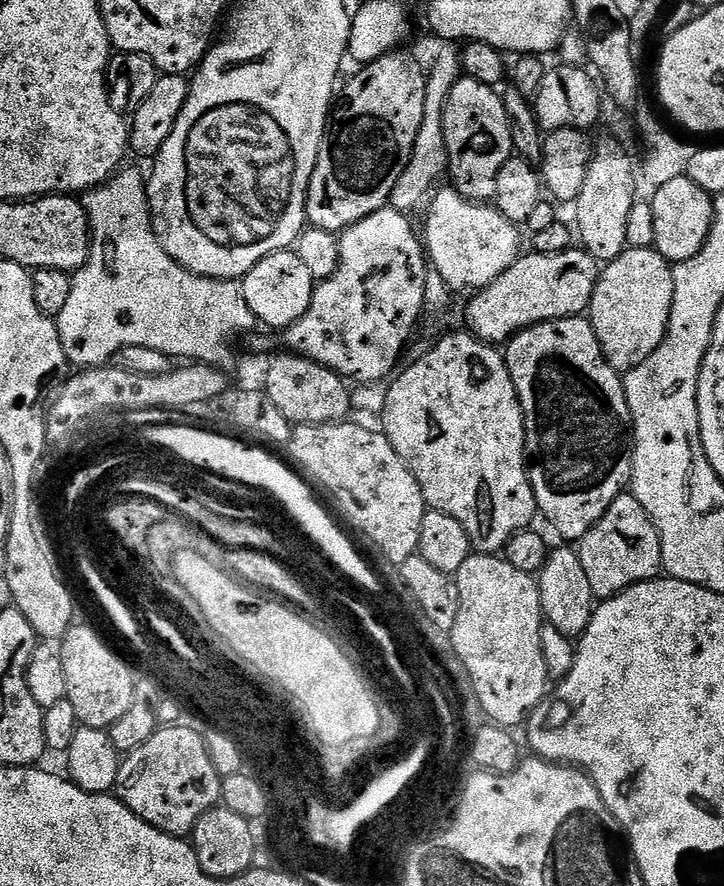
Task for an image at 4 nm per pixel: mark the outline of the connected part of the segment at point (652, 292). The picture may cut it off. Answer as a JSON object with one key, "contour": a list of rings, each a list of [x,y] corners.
{"contour":[[[625,247],[623,252],[599,269],[586,309],[586,319],[592,323],[592,330],[609,364],[628,366],[664,335],[671,304],[672,268],[669,261],[655,247]]]}

